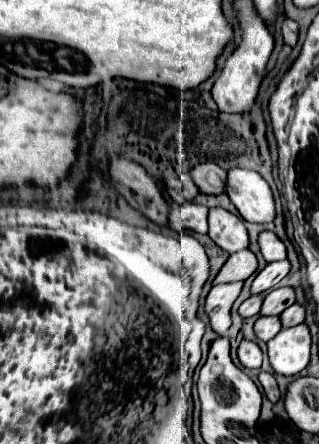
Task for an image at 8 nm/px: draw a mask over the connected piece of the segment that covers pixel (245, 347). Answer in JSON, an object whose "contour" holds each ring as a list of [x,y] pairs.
{"contour":[[[243,339],[239,345],[239,351],[237,351],[237,357],[239,357],[241,365],[247,369],[259,369],[261,367],[261,349],[253,341]]]}

